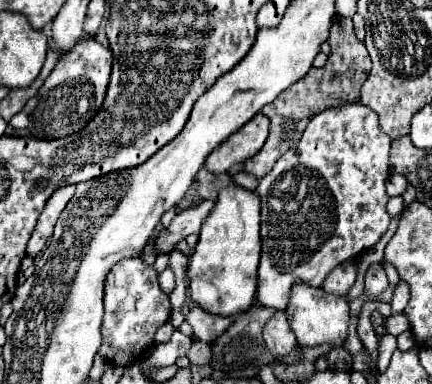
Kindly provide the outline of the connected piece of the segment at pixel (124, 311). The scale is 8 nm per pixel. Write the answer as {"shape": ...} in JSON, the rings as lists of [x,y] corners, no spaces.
{"shape":[[[139,257],[123,259],[113,265],[105,279],[105,315],[101,323],[103,343],[99,355],[115,365],[131,365],[145,353],[145,345],[151,345],[159,325],[169,319],[169,295],[165,295],[157,283],[157,271],[145,265]]]}

